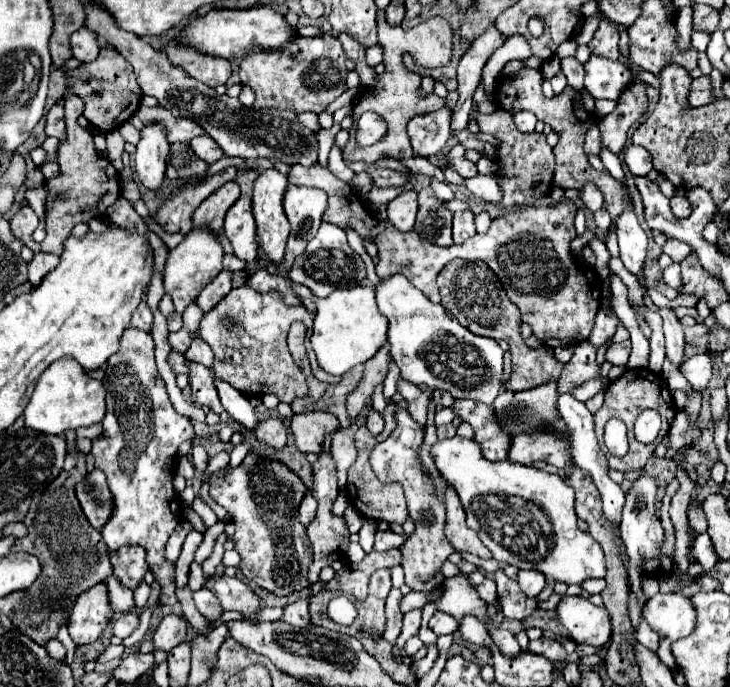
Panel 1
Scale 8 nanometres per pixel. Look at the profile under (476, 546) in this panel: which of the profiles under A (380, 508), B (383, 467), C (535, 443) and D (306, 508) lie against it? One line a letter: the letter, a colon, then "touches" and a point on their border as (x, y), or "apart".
A: apart
B: touches (444, 530)
C: apart
D: apart

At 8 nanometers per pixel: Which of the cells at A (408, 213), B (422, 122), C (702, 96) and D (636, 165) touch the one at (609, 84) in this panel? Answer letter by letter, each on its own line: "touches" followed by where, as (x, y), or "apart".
A: apart
B: apart
C: apart
D: apart

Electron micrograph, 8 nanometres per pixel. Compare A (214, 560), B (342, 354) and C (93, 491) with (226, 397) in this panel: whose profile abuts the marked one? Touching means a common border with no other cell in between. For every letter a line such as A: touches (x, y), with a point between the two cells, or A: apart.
A: apart
B: apart
C: apart

